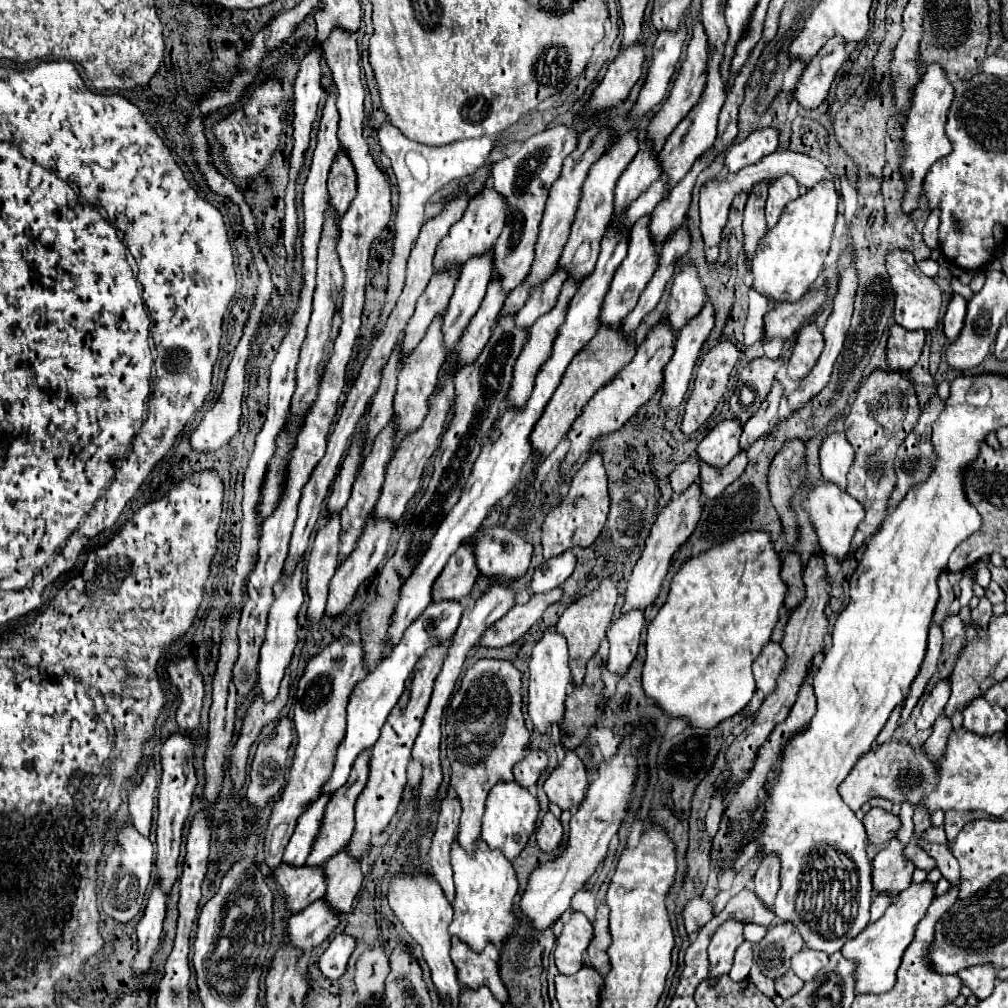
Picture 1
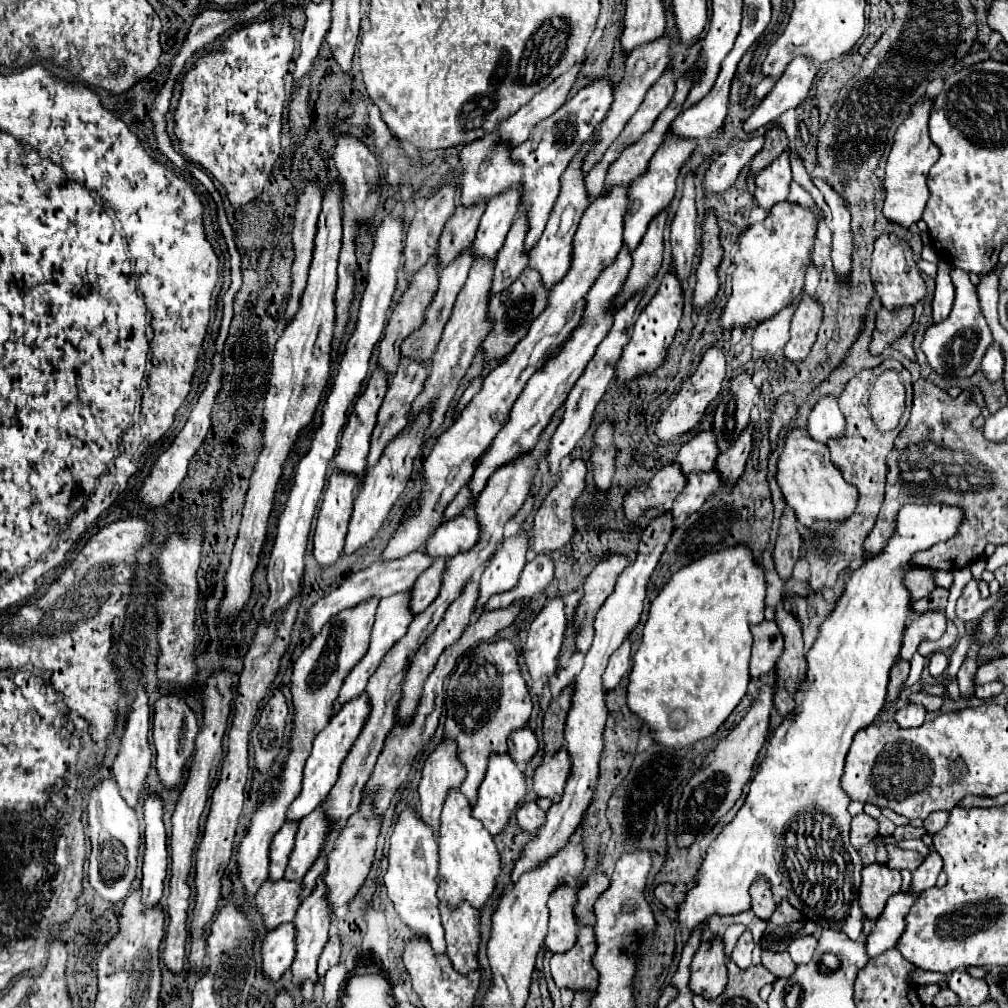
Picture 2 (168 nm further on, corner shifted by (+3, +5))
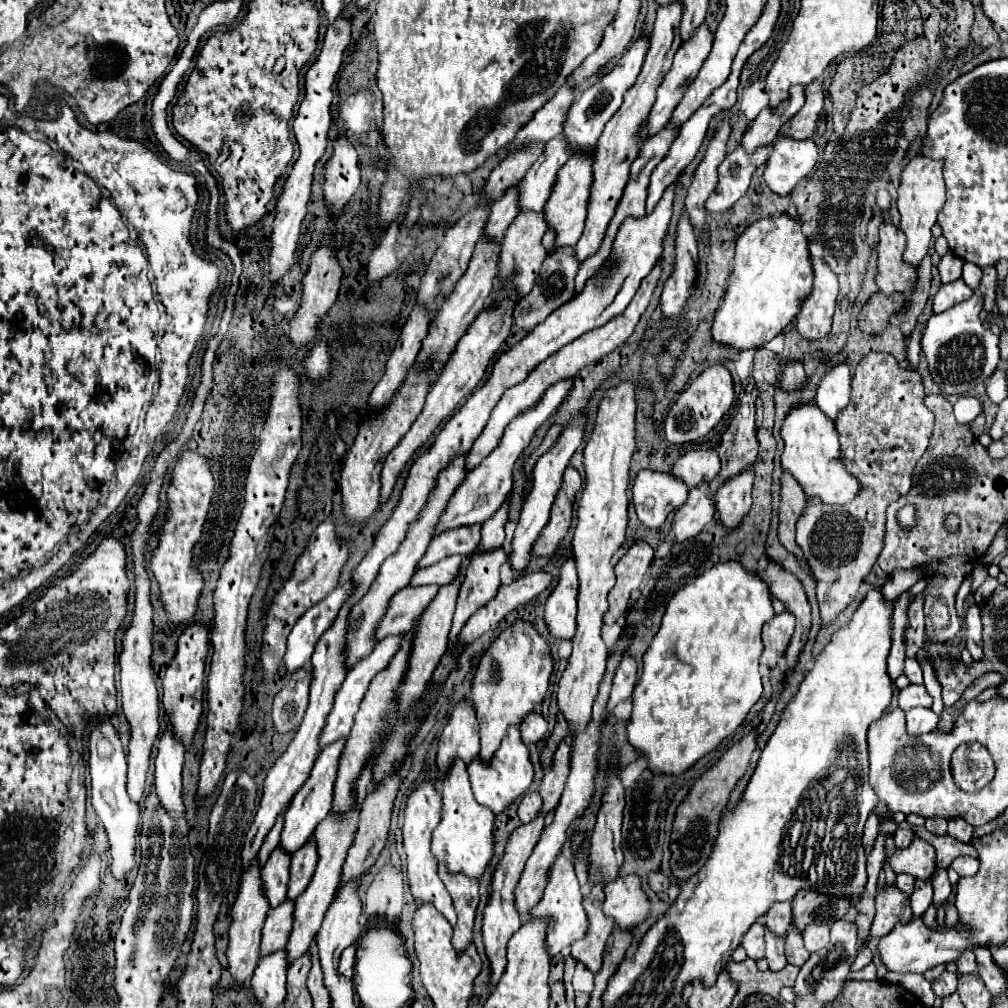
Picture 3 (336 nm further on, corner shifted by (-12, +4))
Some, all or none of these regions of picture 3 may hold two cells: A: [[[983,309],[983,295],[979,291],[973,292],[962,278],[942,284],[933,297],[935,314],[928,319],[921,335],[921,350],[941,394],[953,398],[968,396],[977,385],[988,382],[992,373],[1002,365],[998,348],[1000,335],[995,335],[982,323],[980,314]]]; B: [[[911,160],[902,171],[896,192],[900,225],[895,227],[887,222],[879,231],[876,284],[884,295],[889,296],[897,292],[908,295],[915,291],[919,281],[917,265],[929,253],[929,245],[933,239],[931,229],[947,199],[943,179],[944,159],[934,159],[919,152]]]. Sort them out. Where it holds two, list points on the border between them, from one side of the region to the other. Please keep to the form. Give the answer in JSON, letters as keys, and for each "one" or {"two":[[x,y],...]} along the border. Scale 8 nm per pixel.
{"A":{"two":[[973,292],[966,300],[962,300],[941,313],[935,314]]},"B":{"two":[[900,227],[906,240],[903,258],[916,266]]}}

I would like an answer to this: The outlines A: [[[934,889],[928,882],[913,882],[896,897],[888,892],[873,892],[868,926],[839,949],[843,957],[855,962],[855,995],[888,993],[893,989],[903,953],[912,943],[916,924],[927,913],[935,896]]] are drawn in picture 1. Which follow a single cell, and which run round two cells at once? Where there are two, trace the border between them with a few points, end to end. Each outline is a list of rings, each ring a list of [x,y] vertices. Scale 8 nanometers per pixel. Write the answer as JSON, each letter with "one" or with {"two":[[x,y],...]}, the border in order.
{"A":{"two":[[896,897],[877,919],[869,923]]}}

